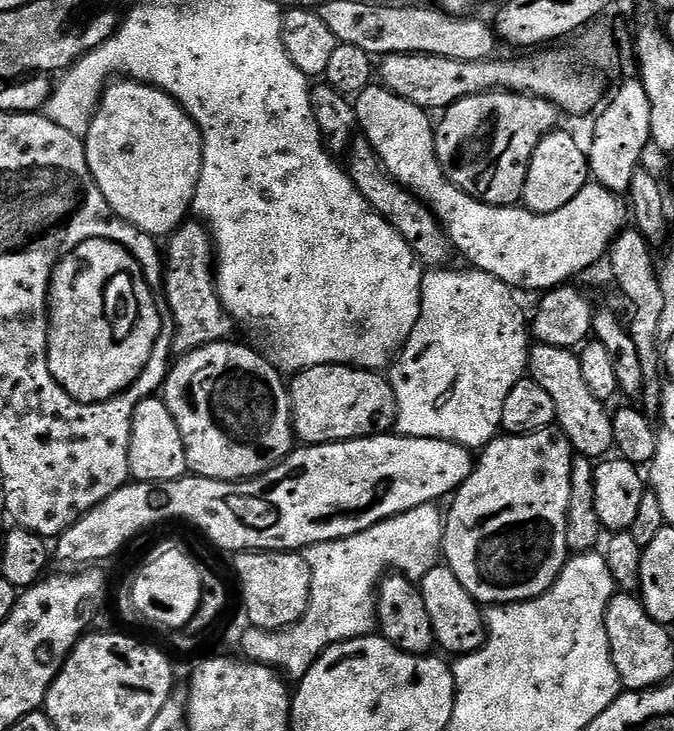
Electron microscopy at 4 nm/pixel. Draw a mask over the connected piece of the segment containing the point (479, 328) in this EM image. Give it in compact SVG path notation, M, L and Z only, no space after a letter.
M428 270L424 272L422 282L422 298L420 299L420 317L410 334L410 338L400 349L390 368L392 389L398 402L395 431L401 436L414 438L434 438L435 440L449 440L469 450L483 450L497 439L501 431L502 406L506 406L506 398L518 380L525 379L528 372L528 353L530 351L530 324L524 320L524 312L516 301L517 293L503 284L498 278L479 270L468 272L448 272L449 270Z

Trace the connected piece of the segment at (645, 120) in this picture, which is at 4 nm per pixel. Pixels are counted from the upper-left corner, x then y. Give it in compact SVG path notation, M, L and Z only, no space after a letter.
M638 78L624 81L602 112L596 116L594 141L588 153L589 173L595 183L622 196L630 192L630 182L639 171L639 162L645 150L651 145L651 107L645 87Z

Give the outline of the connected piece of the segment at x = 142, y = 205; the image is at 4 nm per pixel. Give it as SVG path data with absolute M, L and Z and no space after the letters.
M127 78L109 83L90 122L84 149L90 174L94 174L94 182L98 182L98 190L102 190L114 214L118 214L127 224L142 230L150 238L167 238L189 219L200 181L204 139L192 115L170 94L151 84Z

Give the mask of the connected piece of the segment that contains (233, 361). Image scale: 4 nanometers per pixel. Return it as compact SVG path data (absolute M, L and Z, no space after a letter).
M231 339L215 340L212 344L207 344L201 348L196 348L192 352L183 353L171 365L167 380L162 385L162 399L170 414L174 414L174 422L182 434L182 442L186 450L186 462L188 472L194 476L202 478L214 478L215 480L249 480L255 476L262 476L269 472L275 464L280 464L294 450L294 433L292 430L292 403L288 397L288 384L282 375L281 369L267 355L255 352L252 348L247 348L244 344L232 344Z

